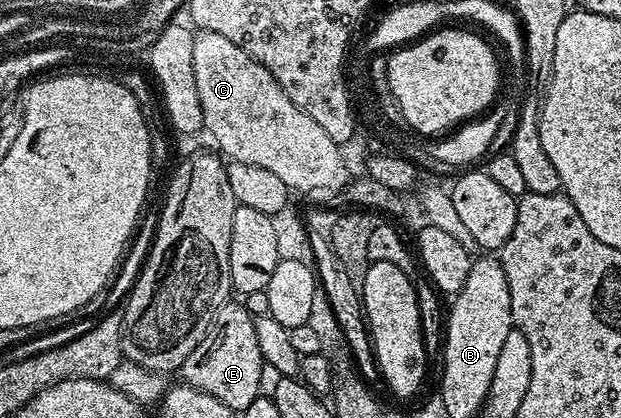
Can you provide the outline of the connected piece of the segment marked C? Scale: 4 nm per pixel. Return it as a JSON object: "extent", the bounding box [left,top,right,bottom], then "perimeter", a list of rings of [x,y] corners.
{"extent":[192,30,351,205],"perimeter":[[[200,30],[193,39],[192,45],[192,69],[195,72],[196,93],[199,95],[200,108],[203,109],[204,130],[209,131],[214,141],[217,143],[217,148],[228,160],[247,165],[257,165],[260,168],[268,169],[270,173],[274,173],[281,178],[283,184],[287,185],[290,192],[294,194],[303,193],[304,197],[313,202],[313,205],[327,205],[340,192],[341,194],[346,190],[346,187],[351,181],[351,172],[345,169],[345,166],[336,152],[335,142],[331,137],[327,136],[322,128],[314,120],[298,109],[297,105],[287,97],[287,93],[283,92],[282,87],[272,77],[271,73],[263,65],[259,65],[247,52],[239,45],[235,45],[233,41],[222,37],[219,33],[211,33],[210,31]]]}

